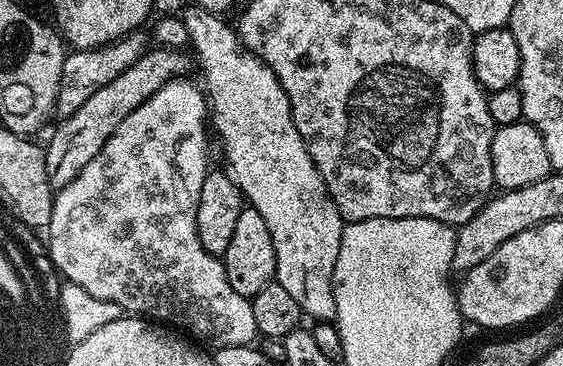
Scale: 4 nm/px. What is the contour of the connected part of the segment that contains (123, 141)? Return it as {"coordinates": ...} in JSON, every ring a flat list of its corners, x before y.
{"coordinates":[[188,77,172,79,158,93,142,101,114,129,98,157,70,185,55,192,54,209,46,229,48,255,67,282,82,285,90,297,118,305,121,312,147,317,173,328,181,327,176,329,193,340,201,339,196,340,201,344,212,343,213,348,246,347,258,335,252,300,242,297,242,293,234,293,230,281,226,281,223,262,206,253,202,241,198,241,198,193,202,193,202,181,210,170,208,131,204,128,210,104,201,84,190,80]]}

